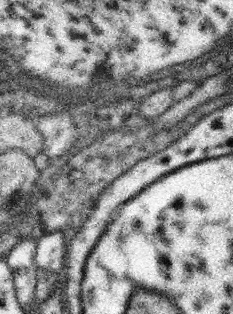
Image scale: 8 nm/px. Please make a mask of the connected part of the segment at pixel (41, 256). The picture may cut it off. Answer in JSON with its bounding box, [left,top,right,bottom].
[33,233,65,275]

